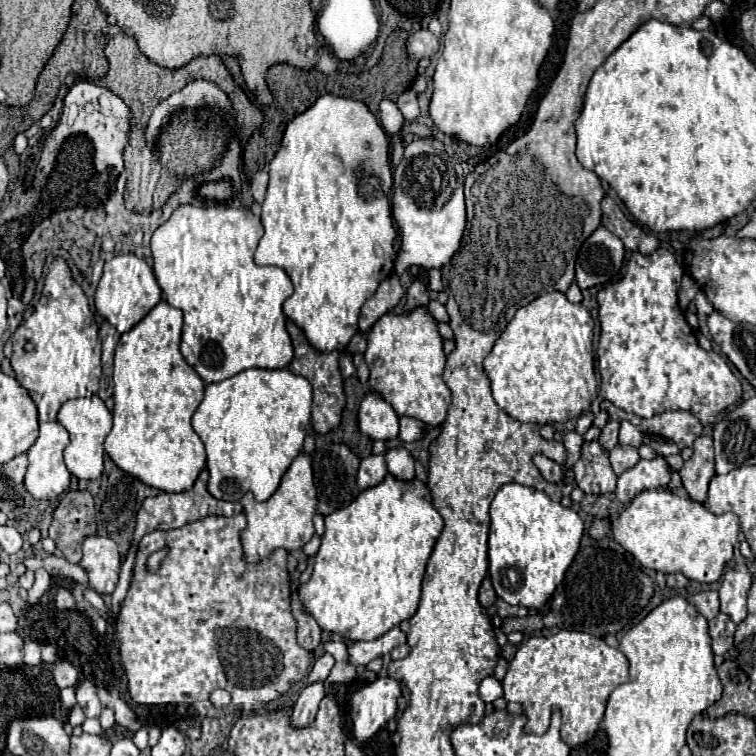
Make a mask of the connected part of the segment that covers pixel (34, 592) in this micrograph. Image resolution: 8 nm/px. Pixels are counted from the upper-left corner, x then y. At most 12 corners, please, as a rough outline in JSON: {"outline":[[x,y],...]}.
{"outline":[[44,568],[36,570],[36,582],[28,590],[28,603],[37,604],[51,585]]}

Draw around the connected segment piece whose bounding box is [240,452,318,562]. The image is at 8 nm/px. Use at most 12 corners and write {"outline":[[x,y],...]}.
{"outline":[[300,452],[278,490],[242,496],[248,562],[314,536],[312,454]]}

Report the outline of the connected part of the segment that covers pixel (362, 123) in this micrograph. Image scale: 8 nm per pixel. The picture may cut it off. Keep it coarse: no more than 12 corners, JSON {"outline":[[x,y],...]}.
{"outline":[[322,94],[286,126],[256,264],[342,352],[394,268],[390,138]]}

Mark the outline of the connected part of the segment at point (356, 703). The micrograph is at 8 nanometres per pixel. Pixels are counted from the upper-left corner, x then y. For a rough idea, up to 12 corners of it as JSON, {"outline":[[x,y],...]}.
{"outline":[[378,676],[352,696],[358,742],[394,718],[402,686]]}

